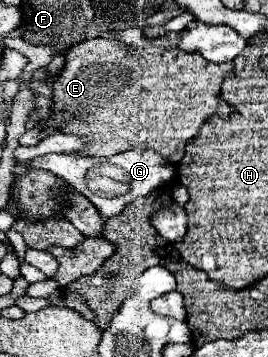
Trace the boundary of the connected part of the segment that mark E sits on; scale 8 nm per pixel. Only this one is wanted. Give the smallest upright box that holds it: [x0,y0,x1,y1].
[53,38,231,164]

